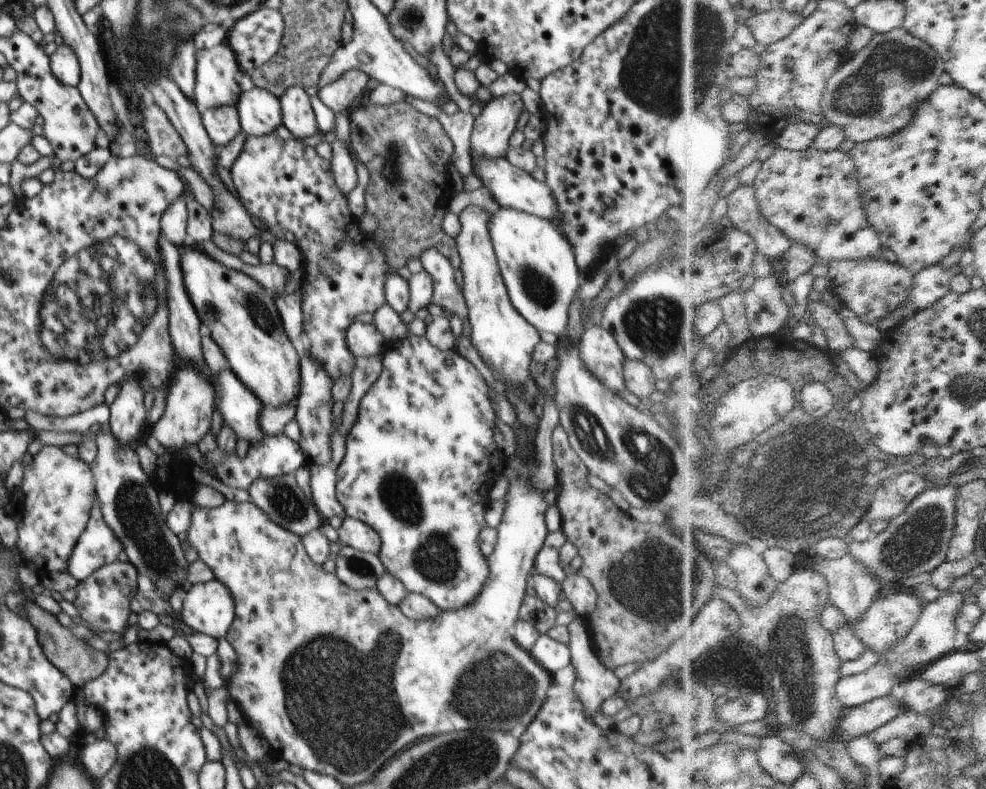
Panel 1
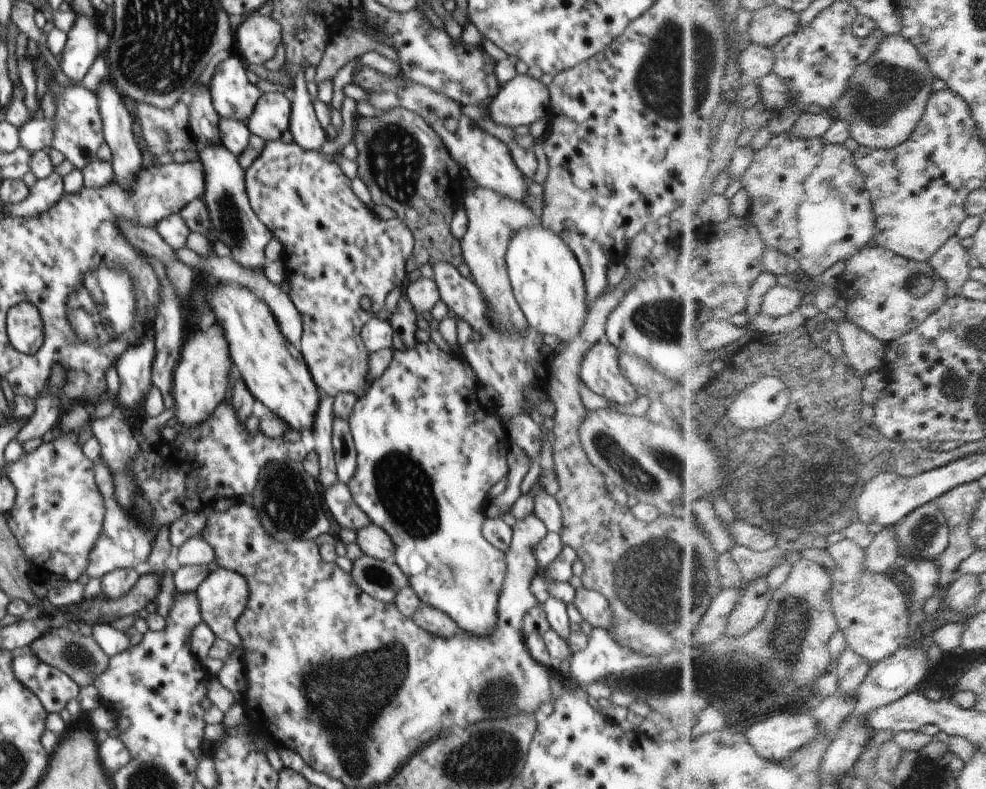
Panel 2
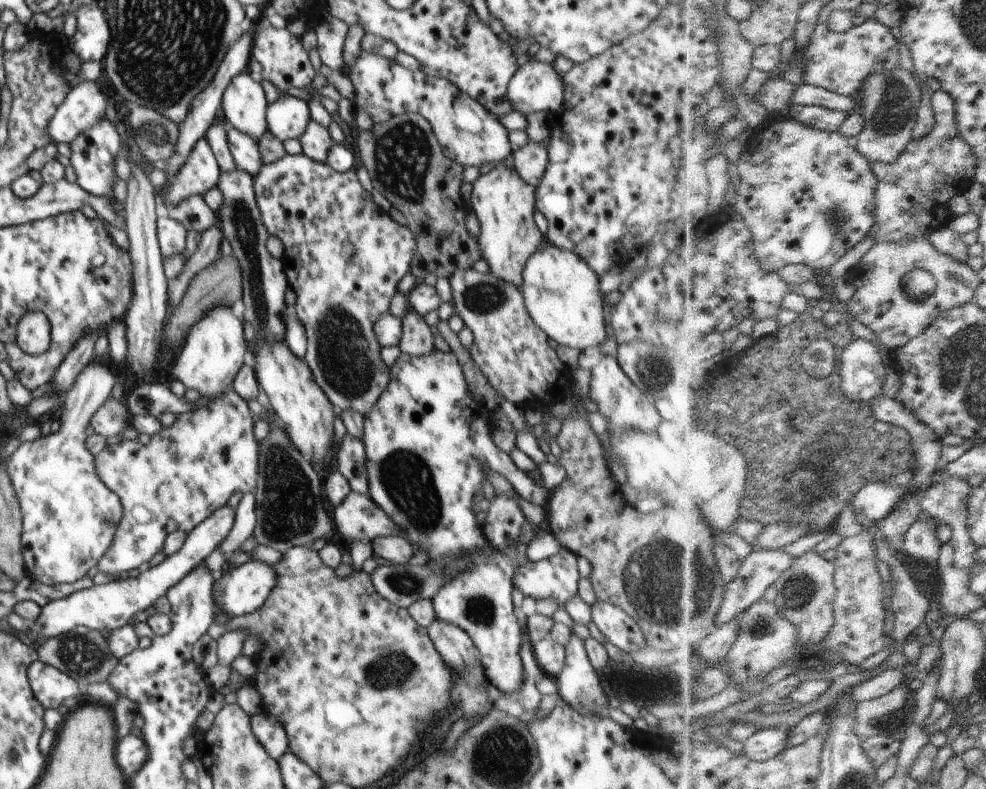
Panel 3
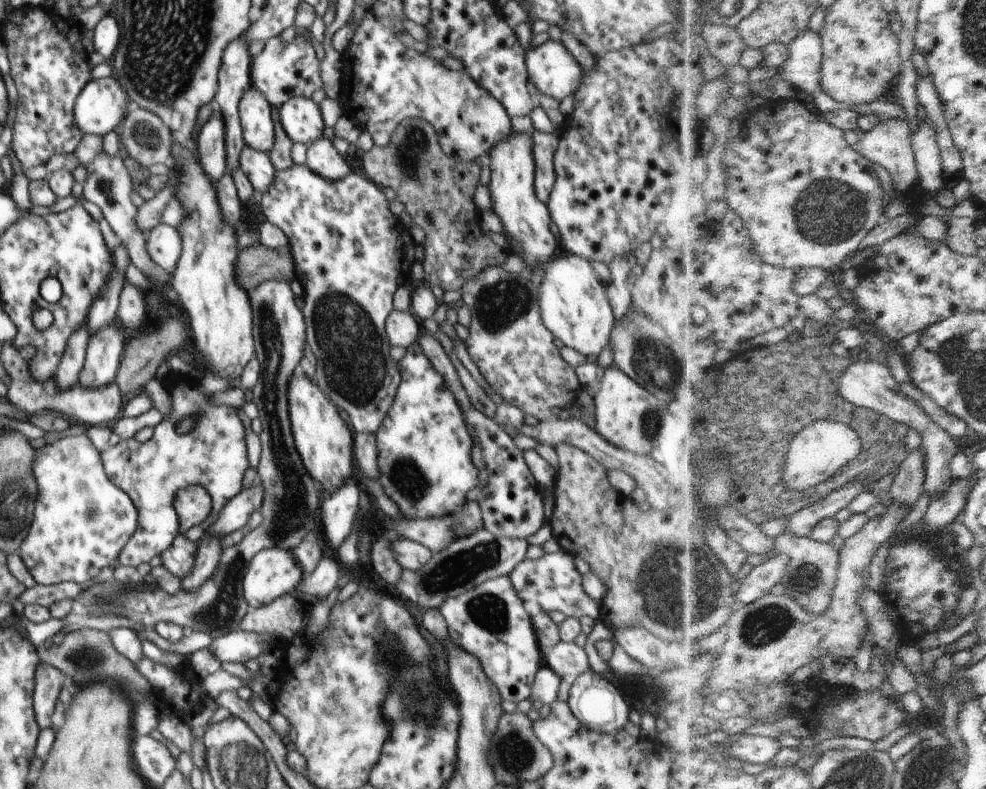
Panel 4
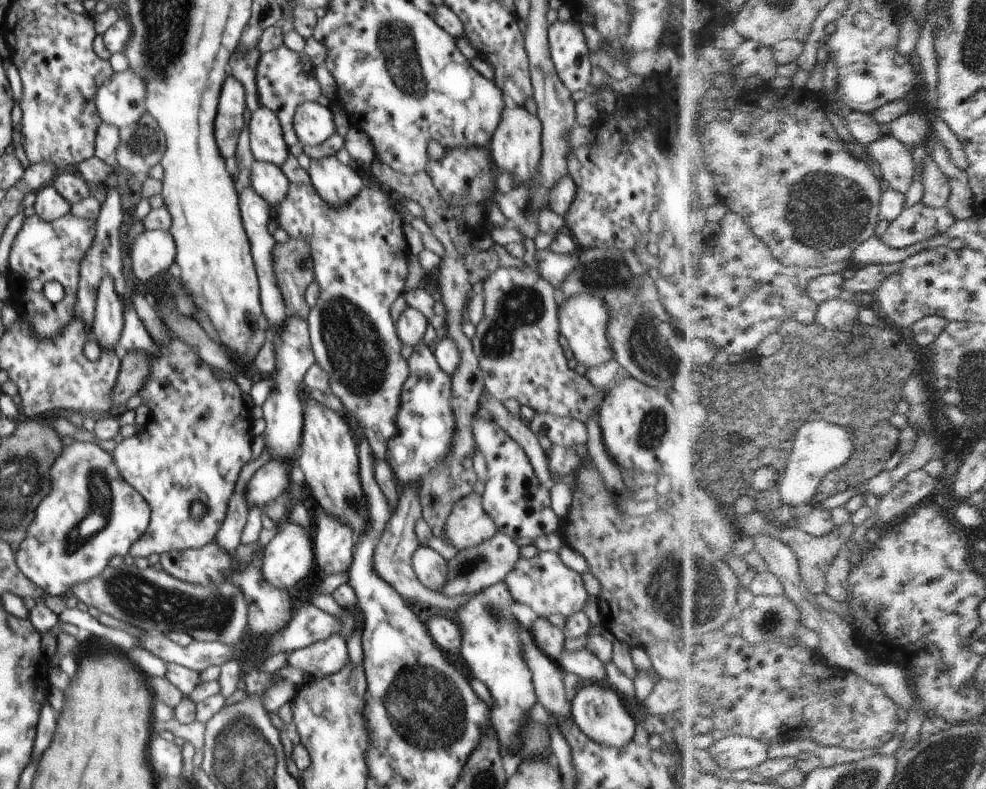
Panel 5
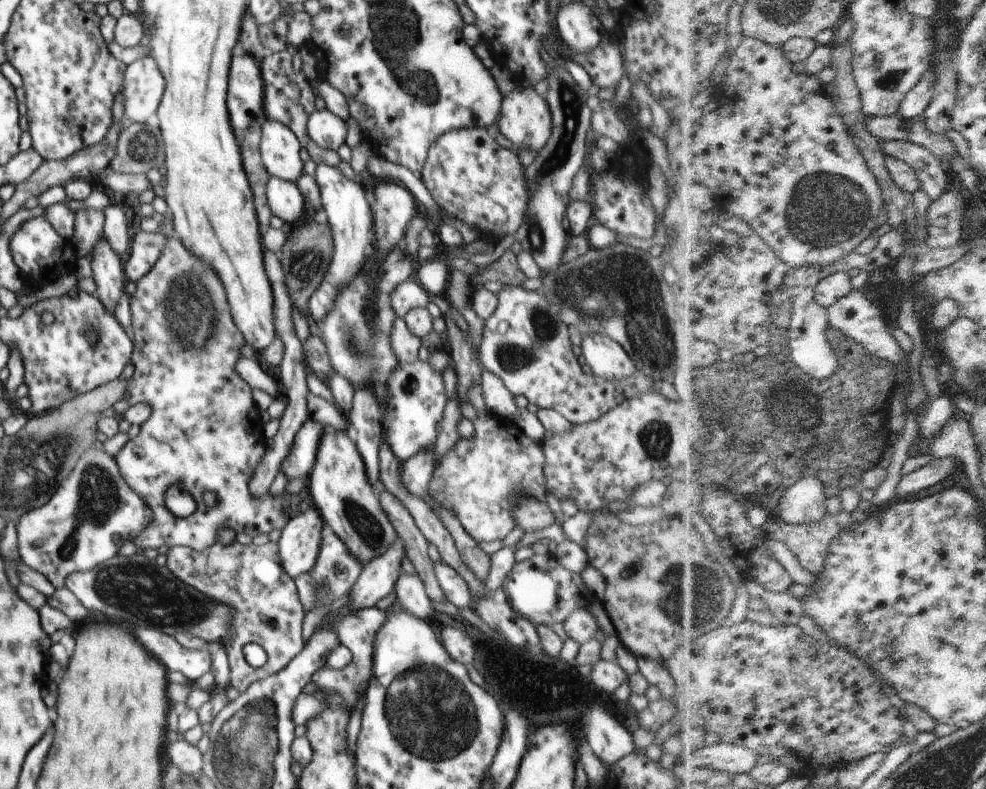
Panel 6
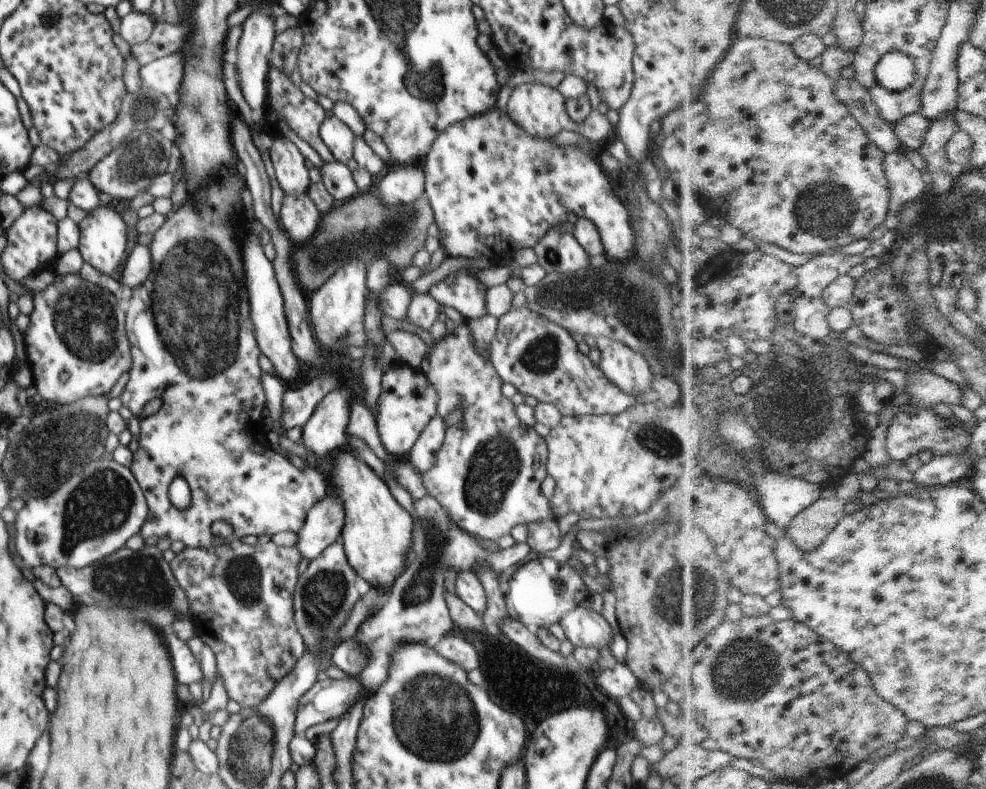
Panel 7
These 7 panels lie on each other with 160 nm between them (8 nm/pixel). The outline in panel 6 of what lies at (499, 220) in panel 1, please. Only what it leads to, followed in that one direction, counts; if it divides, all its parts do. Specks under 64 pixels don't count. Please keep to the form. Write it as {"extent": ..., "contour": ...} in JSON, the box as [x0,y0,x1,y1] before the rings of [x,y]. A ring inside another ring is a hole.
{"extent":[582,333,637,380],"contour":[[[603,333],[582,335],[582,355],[596,377],[621,380],[637,372],[620,344]]]}

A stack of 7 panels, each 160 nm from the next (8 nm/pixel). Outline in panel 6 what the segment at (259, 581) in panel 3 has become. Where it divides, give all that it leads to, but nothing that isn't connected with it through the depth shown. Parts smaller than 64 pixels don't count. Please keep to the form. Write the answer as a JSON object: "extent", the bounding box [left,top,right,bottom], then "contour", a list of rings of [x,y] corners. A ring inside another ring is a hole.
{"extent":[278,504,322,580],"contour":[[[309,504],[297,516],[292,516],[288,524],[282,528],[282,534],[278,540],[278,556],[282,570],[294,580],[298,574],[309,573],[316,563],[320,544],[322,541],[322,516],[314,505]]]}

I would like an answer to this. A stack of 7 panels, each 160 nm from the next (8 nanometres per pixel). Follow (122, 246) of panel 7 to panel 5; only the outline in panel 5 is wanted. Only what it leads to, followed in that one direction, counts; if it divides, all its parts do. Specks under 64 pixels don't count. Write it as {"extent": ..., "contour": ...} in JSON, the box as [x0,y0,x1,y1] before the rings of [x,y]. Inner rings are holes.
{"extent":[92,276,124,349],"contour":[[[108,276],[98,286],[92,334],[102,349],[118,348],[123,327],[124,297],[114,288],[113,278]]]}

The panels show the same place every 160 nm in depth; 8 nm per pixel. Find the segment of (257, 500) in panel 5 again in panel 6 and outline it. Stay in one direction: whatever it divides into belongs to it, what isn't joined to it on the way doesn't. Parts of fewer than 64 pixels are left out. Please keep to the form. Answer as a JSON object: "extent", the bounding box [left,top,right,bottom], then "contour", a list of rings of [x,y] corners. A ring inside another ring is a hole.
{"extent":[280,419,325,481],"contour":[[[309,419],[294,436],[288,456],[284,458],[280,466],[288,481],[304,478],[310,472],[314,466],[314,460],[316,460],[318,442],[320,442],[325,428],[322,424]]]}

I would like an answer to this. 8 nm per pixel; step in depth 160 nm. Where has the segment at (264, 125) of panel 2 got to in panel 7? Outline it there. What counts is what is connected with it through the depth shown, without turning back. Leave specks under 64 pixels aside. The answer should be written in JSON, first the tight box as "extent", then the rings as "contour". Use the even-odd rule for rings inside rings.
{"extent":[320,117,355,164],"contour":[[[328,117],[320,127],[323,143],[333,152],[336,160],[346,164],[353,158],[355,134],[338,117]]]}

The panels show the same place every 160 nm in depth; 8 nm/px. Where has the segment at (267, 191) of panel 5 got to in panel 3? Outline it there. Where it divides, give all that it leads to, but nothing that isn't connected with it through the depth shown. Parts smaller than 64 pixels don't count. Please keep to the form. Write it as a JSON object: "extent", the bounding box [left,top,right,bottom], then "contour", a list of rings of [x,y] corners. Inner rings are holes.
{"extent":[227,127,263,178],"contour":[[[231,127],[227,133],[227,144],[236,167],[248,172],[253,178],[256,177],[263,166],[257,141]]]}

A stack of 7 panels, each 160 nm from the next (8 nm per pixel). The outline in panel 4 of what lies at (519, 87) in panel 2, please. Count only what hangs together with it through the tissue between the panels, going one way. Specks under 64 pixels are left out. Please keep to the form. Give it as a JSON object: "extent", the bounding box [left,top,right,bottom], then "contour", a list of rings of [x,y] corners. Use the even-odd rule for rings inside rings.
{"extent":[525,39,582,105],"contour":[[[549,39],[538,48],[526,51],[525,66],[531,91],[541,92],[547,104],[551,98],[557,105],[570,97],[582,80],[581,65],[562,41]]]}

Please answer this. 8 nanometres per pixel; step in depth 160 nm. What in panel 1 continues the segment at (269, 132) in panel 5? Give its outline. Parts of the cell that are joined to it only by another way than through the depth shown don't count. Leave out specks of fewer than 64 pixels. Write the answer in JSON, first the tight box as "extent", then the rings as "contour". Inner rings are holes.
{"extent":[195,43,242,112],"contour":[[[226,43],[196,52],[195,105],[202,112],[221,106],[234,107],[242,92],[236,81],[240,65],[235,52]]]}

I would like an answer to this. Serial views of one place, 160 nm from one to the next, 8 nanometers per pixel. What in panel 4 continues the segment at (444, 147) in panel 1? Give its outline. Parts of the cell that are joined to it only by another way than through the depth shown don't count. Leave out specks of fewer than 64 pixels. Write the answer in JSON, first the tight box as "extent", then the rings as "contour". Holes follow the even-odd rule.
{"extent":[364,118,510,291],"contour":[[[418,118],[402,120],[398,128],[391,133],[390,142],[386,146],[372,146],[364,153],[364,172],[368,174],[380,188],[391,188],[405,211],[412,217],[414,226],[424,233],[422,250],[424,260],[421,265],[424,270],[423,284],[439,286],[444,291],[460,290],[468,280],[474,279],[484,268],[504,264],[510,255],[509,251],[502,250],[500,245],[493,242],[481,228],[480,210],[474,203],[474,192],[479,184],[482,168],[476,160],[463,160],[457,164],[452,157],[446,156],[441,145],[438,144],[437,133],[426,120]]]}

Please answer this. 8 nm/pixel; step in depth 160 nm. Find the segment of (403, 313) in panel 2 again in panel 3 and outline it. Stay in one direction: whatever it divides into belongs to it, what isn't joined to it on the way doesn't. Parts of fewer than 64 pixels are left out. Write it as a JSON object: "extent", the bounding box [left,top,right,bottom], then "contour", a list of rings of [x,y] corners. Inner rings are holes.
{"extent":[399,308,434,356],"contour":[[[410,308],[401,319],[402,337],[399,348],[408,356],[425,356],[431,354],[434,348],[434,336],[422,315]]]}

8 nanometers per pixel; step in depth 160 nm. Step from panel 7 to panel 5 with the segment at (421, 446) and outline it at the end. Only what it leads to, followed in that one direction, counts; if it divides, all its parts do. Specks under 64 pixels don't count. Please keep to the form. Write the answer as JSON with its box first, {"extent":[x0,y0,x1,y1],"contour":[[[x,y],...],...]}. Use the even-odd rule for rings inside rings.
{"extent":[374,484,476,611],"contour":[[[406,484],[400,489],[400,496],[396,510],[392,512],[386,528],[378,539],[374,548],[374,570],[387,584],[398,589],[400,596],[406,600],[417,600],[424,608],[450,609],[456,611],[458,607],[468,603],[476,594],[469,593],[456,597],[449,597],[438,591],[429,590],[418,580],[412,568],[412,554],[421,546],[414,532],[414,524],[422,518],[422,506],[419,499],[419,484]]]}

